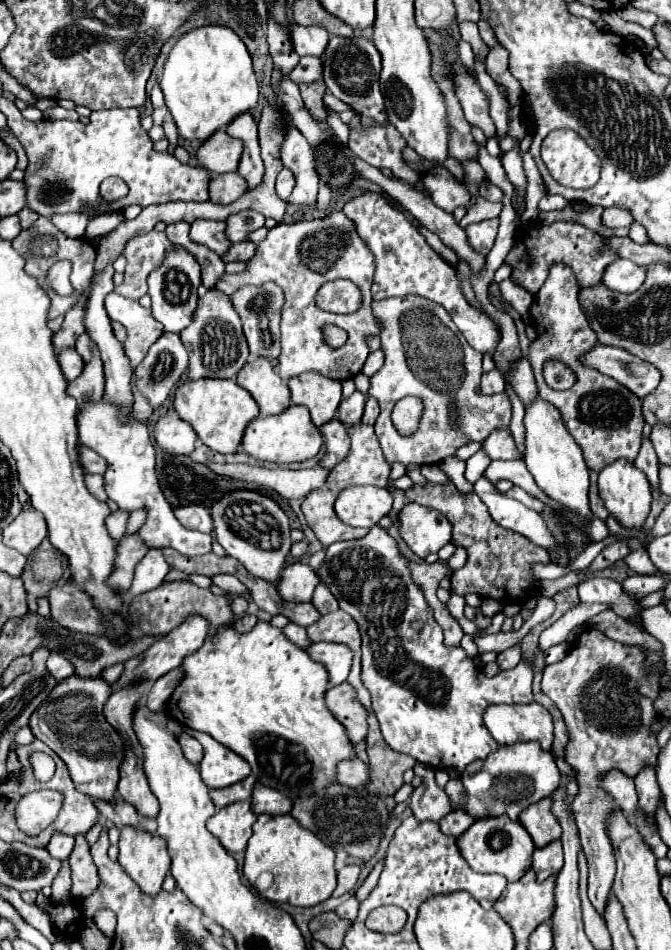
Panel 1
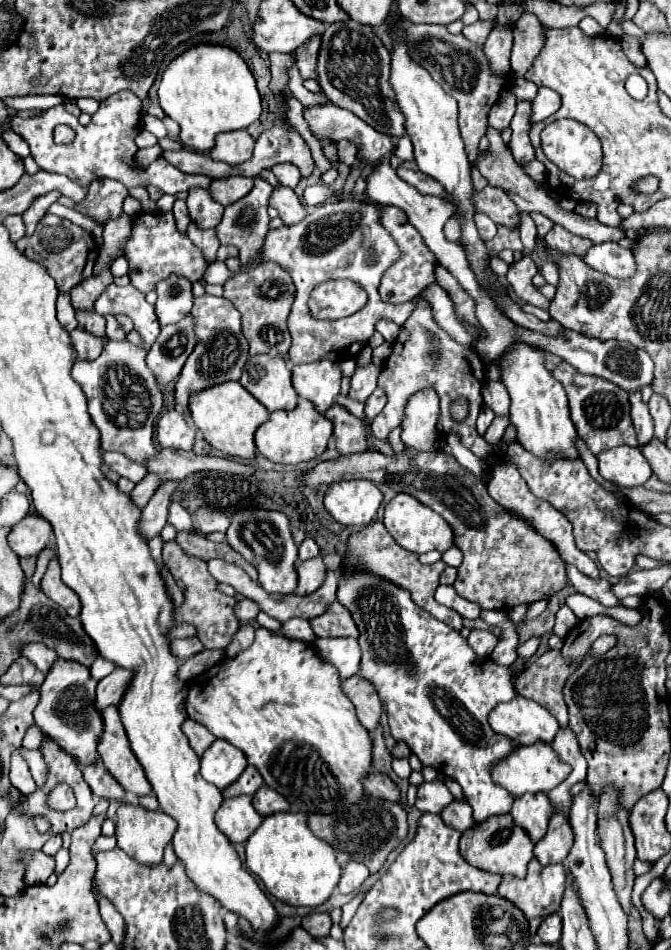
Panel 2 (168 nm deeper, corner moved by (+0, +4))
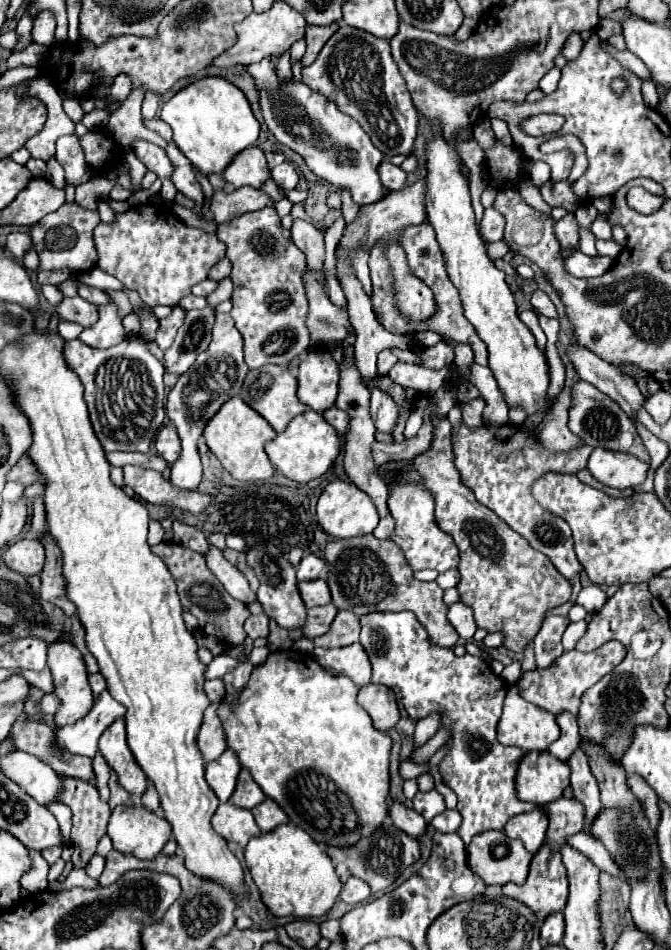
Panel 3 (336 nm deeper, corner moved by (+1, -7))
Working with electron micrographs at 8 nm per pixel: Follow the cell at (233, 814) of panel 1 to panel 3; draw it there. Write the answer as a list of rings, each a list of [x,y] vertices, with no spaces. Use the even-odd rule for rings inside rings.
[[[229,802],[219,804],[211,824],[213,824],[215,832],[221,834],[227,842],[235,842],[241,848],[247,846],[249,838],[261,834],[251,810],[237,808],[237,806],[229,804]]]

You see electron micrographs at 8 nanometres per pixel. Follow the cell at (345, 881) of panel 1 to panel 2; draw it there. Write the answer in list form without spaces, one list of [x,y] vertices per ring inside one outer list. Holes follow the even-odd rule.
[[[350,861],[346,867],[344,867],[344,873],[340,877],[340,883],[338,883],[338,891],[340,893],[352,893],[356,889],[362,887],[362,883],[368,879],[370,871],[366,869],[366,865],[358,863],[358,861]]]

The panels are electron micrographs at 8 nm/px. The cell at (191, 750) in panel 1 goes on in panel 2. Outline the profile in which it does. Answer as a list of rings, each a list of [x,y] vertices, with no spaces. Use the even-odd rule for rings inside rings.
[[[186,719],[184,725],[182,725],[182,733],[186,735],[190,747],[198,753],[198,757],[202,757],[202,753],[212,745],[212,741],[216,739],[204,725],[192,721],[192,719]]]

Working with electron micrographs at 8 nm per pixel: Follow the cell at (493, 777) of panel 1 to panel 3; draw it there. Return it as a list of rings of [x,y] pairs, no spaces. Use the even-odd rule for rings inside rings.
[[[527,752],[517,772],[519,800],[547,806],[569,786],[569,766],[549,752]]]

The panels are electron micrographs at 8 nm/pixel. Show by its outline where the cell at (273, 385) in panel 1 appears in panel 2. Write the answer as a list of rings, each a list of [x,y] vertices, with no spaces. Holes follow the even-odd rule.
[[[268,353],[250,357],[242,369],[240,385],[268,411],[294,409],[298,403],[298,395],[290,381],[290,369],[282,357],[272,357]]]

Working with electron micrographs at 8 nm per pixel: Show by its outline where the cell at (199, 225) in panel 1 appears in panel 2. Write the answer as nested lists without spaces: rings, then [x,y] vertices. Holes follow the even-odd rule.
[[[190,189],[190,195],[188,195],[186,203],[188,203],[192,223],[198,229],[202,229],[202,231],[214,229],[220,223],[224,207],[218,205],[210,197],[210,191],[206,191],[206,189]]]

